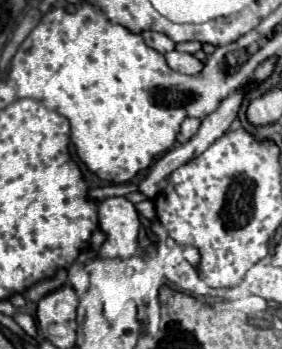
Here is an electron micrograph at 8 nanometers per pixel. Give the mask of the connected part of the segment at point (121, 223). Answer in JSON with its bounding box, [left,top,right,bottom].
[98,196,140,258]

